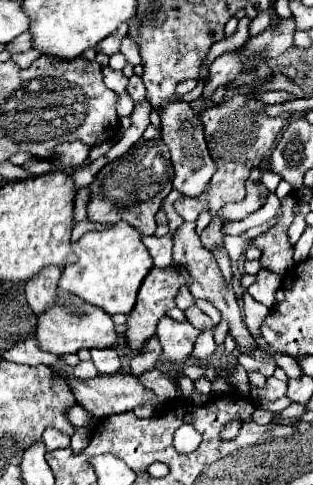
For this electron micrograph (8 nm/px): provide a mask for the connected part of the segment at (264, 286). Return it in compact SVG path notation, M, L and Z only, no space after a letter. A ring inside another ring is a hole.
M260 269L258 271L258 281L254 285L248 287L248 293L262 305L266 307L274 307L276 305L276 291L282 287L282 277L272 273L272 271L266 271L266 269Z

